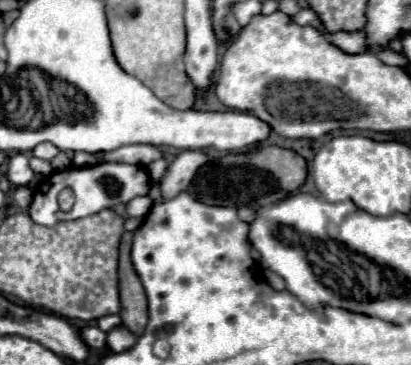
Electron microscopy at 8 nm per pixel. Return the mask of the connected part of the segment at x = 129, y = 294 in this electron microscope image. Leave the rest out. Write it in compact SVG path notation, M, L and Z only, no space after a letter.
M124 231L120 239L120 263L118 263L120 305L122 305L120 317L124 327L130 329L136 337L140 337L148 323L148 309L146 309L146 293L130 261L130 247L132 247L132 233Z

